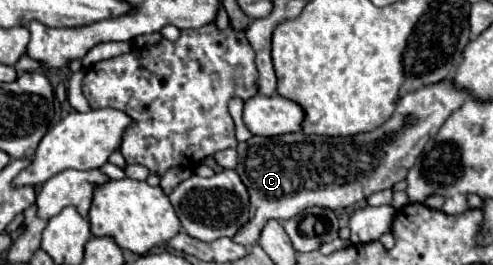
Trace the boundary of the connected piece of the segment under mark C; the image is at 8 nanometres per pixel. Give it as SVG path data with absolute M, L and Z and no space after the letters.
M448 77L440 83L406 93L398 101L396 113L368 133L358 133L354 137L322 137L298 131L280 137L250 137L248 141L238 143L236 173L248 189L252 217L232 239L250 247L258 243L260 233L270 219L284 223L314 205L344 209L362 203L376 191L390 189L394 183L406 179L408 169L412 169L428 139L438 133L444 121L460 109L470 95L468 89L456 87Z

